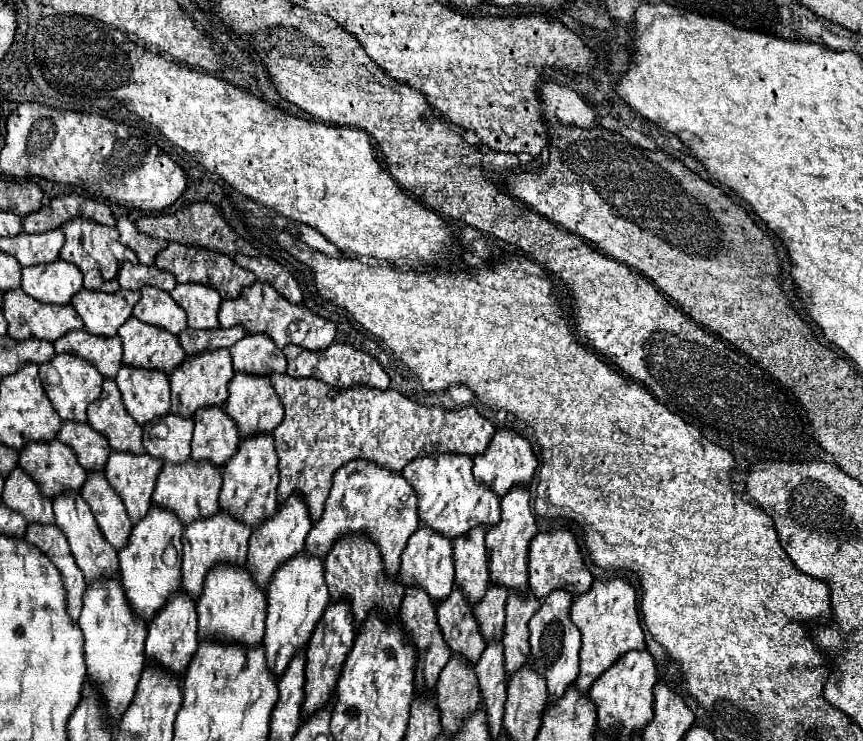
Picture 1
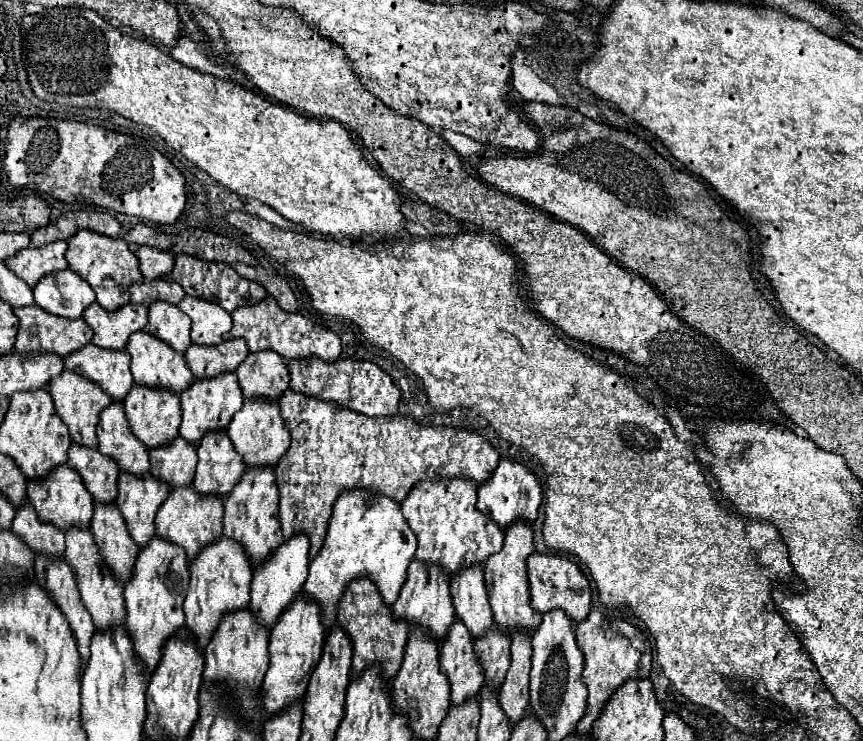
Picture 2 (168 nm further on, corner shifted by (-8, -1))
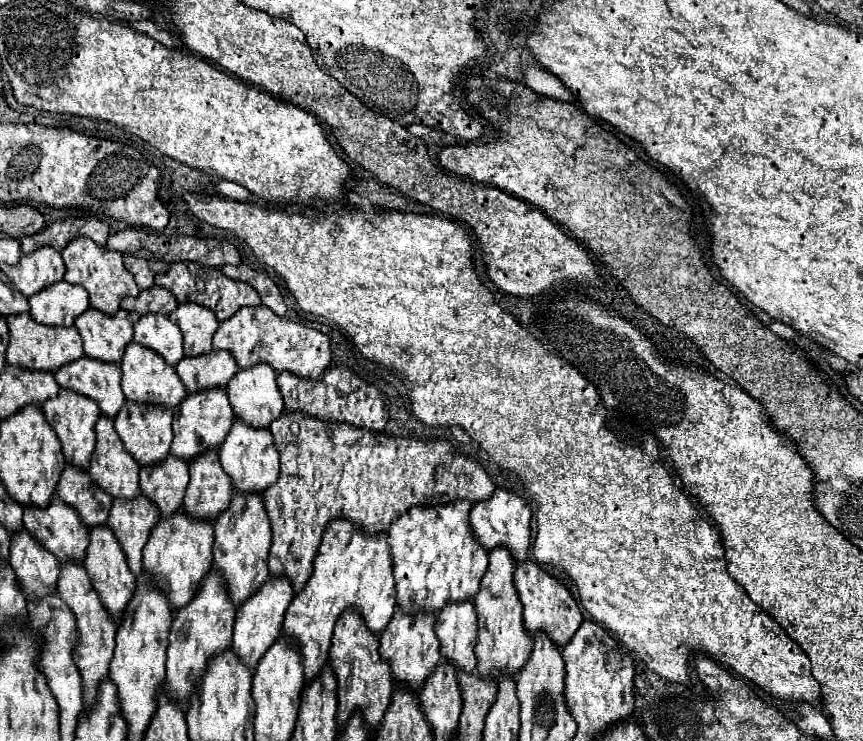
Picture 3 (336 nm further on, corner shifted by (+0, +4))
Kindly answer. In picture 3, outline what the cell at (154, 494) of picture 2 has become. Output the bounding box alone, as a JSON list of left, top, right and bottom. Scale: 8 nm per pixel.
[107,495,161,575]

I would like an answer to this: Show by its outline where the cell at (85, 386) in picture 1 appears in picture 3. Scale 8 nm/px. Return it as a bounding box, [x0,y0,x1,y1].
[41,389,99,469]

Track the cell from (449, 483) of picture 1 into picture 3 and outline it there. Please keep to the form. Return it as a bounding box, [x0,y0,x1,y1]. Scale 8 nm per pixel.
[389,499,489,613]

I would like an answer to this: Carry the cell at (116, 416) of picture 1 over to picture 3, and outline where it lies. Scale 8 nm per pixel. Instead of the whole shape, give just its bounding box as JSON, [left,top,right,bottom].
[89,415,141,499]

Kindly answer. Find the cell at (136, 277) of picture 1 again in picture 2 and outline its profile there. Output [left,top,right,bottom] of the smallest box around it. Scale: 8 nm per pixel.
[129,278,185,306]

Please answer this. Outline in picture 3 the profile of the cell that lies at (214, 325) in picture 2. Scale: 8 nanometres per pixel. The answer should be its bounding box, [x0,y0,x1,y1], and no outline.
[169,303,219,357]

